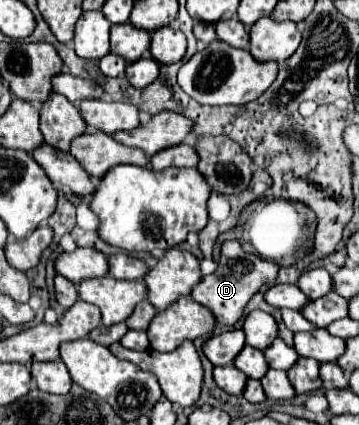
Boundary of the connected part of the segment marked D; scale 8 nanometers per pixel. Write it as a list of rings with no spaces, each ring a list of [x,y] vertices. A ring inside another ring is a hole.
[[[224,241],[222,249],[220,249],[218,269],[212,275],[202,277],[202,283],[198,283],[198,287],[194,287],[190,297],[196,303],[202,303],[204,307],[210,307],[216,323],[234,325],[242,317],[242,311],[244,311],[248,299],[262,285],[274,283],[276,281],[276,273],[278,273],[278,265],[276,263],[266,261],[266,259],[262,259],[258,255],[244,253],[238,241]]]

